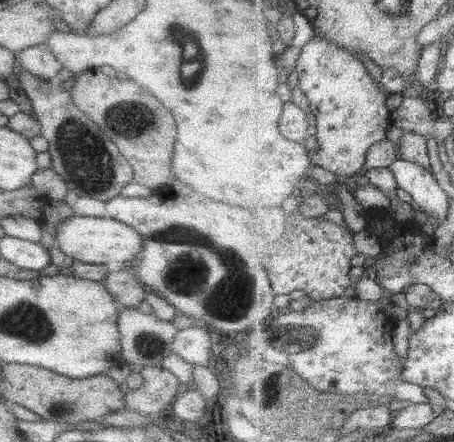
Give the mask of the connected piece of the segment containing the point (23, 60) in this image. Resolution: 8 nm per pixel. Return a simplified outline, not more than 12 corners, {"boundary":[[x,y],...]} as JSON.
{"boundary":[[44,44],[16,54],[17,66],[44,81],[57,80],[62,63]]}

